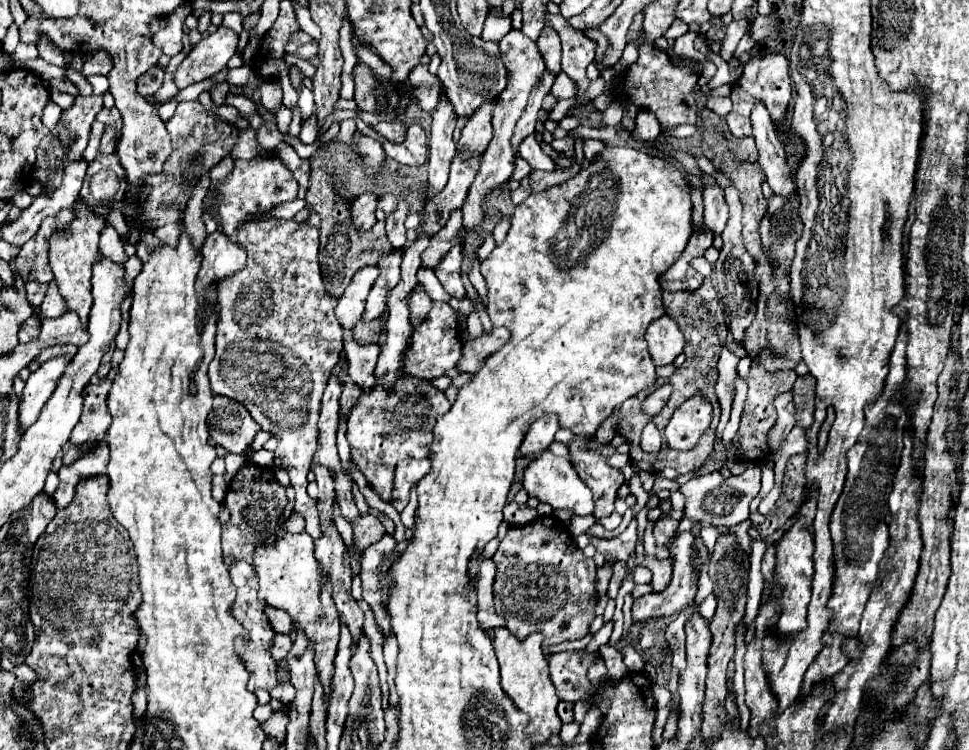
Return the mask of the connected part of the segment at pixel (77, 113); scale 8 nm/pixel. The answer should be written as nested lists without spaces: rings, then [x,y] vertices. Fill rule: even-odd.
[[[90,95],[90,97],[76,97],[74,105],[66,111],[62,111],[60,121],[56,123],[56,127],[42,139],[42,143],[38,145],[38,157],[34,163],[34,171],[32,171],[32,181],[38,181],[44,187],[44,193],[50,195],[50,191],[54,191],[54,187],[60,187],[62,177],[64,177],[64,169],[66,163],[72,163],[74,159],[82,157],[82,151],[88,145],[88,137],[90,137],[90,125],[96,119],[98,111],[102,109],[102,95]]]

